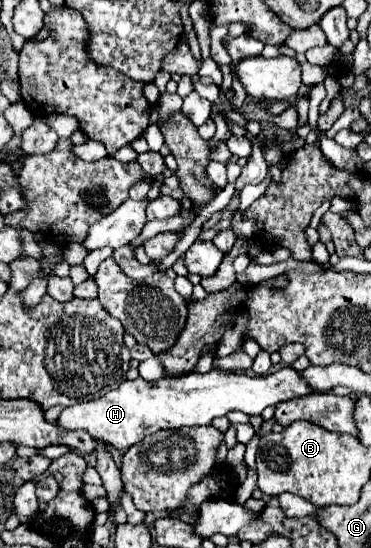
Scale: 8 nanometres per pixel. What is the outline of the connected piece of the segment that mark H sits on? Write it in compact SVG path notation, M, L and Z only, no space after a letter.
M280 368L278 372L266 376L246 376L234 372L216 372L206 374L184 374L178 378L162 378L158 382L146 382L142 378L126 380L120 388L110 390L98 400L80 402L64 412L58 418L58 424L66 430L88 430L96 440L102 438L114 448L128 450L130 446L142 442L146 436L162 428L182 428L182 426L206 426L214 418L224 416L230 410L240 410L244 414L260 414L266 406L280 404L298 396L306 396L312 390L302 382L300 374L292 368Z

